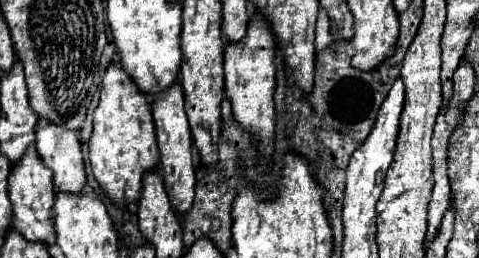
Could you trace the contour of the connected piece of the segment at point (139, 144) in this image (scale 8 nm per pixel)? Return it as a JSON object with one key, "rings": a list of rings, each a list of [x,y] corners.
{"rings":[[[120,61],[106,67],[100,101],[94,111],[94,129],[90,137],[90,165],[102,191],[118,205],[140,199],[142,175],[148,167],[158,167],[160,155],[154,135],[154,119],[148,97],[136,87]]]}

